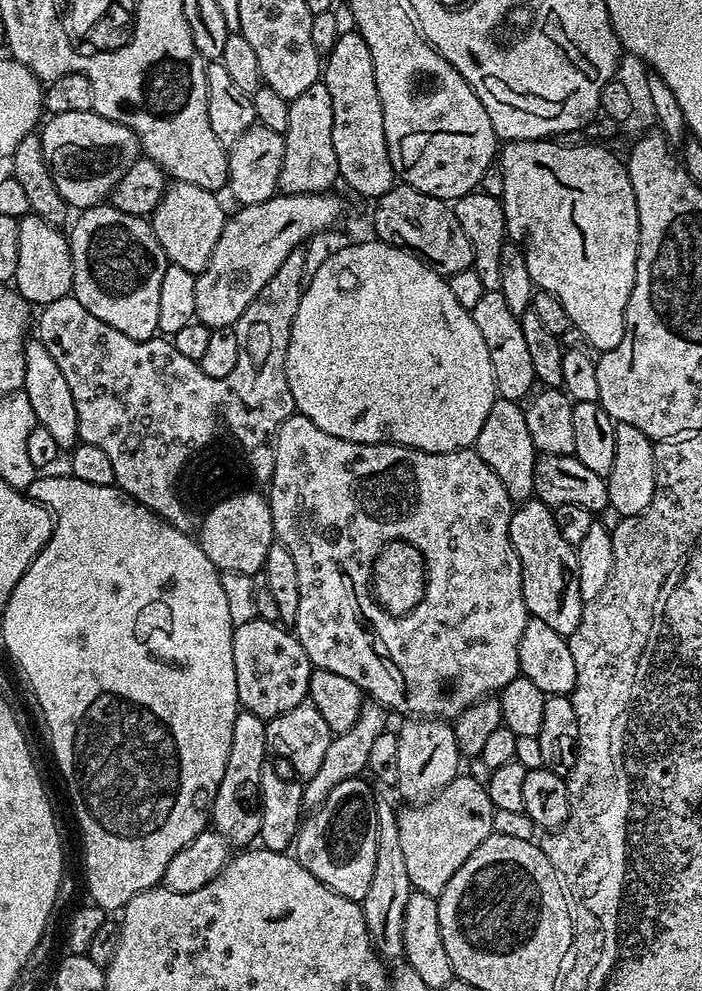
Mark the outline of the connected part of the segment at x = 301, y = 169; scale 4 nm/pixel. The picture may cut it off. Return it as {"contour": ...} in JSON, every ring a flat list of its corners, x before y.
{"contour":[[323,82,309,86,298,98,288,101,290,126,284,132,284,157,282,174,278,185,281,193,310,194,328,192,332,183,337,183,340,171,338,158,334,158,334,106,330,102,330,90]]}

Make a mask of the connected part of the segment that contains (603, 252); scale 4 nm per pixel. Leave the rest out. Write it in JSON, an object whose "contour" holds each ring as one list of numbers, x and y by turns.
{"contour":[[552,138,542,140,513,140,505,143,498,152,498,163,502,170,502,178,506,181,506,190,502,197,504,205,504,221,508,227,507,239,517,245,522,255,526,258,526,270,530,270,530,278,533,285,539,291,554,294,558,302,562,302,566,314,570,314,570,322,573,328,582,330,585,338,596,347,597,353,603,354,614,350,618,342,622,342,624,333,624,315,626,314,626,302,630,298,630,290,634,290,634,278,636,277,636,263,638,262,638,246,640,245,640,223,638,222,638,206,634,202,634,186,630,186,628,169,625,161,620,160,608,149,599,143,565,144]]}

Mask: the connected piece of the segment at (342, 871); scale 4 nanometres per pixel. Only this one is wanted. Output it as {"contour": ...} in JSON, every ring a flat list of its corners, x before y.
{"contour":[[365,780,338,782,319,808,303,817,294,845,296,861,310,870,318,882,342,894,342,898,357,902,364,901,366,890,370,890,370,878,374,878,376,809,372,800,373,785]]}

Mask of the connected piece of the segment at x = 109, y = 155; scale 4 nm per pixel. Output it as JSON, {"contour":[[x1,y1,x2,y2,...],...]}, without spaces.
{"contour":[[94,111,75,112,74,114,58,114,49,119,49,124,43,125,39,133,42,150,46,154,46,162,52,171,54,186,58,186,58,194,62,194,65,204,72,210,92,208,95,204,107,201,111,197,114,186,134,166,134,162,141,159,142,149,140,140,125,124,114,122,110,118,102,118]]}

